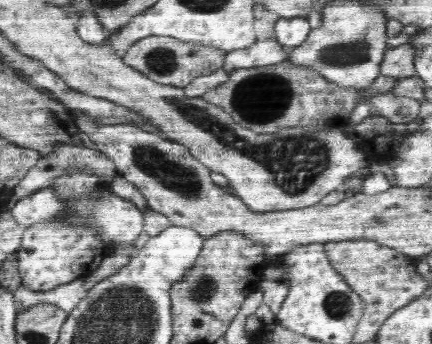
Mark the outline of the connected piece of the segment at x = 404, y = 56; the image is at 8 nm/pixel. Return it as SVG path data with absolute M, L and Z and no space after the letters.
M403 43L385 50L384 60L379 66L380 75L395 78L409 78L416 75L414 64L415 48L410 43Z

